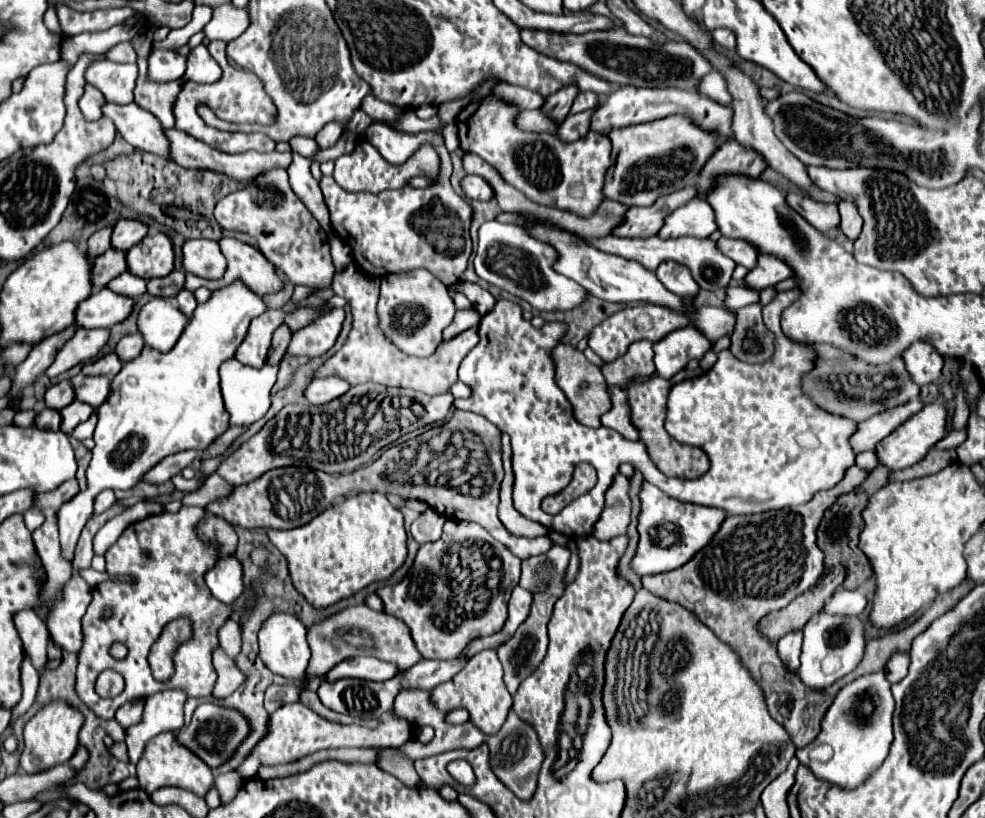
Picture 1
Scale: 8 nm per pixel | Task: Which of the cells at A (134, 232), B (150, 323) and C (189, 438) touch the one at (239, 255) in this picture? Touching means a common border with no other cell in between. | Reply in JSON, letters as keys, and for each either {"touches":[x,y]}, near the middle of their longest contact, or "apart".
{"A":"apart","B":"apart","C":{"touches":[244,284]}}

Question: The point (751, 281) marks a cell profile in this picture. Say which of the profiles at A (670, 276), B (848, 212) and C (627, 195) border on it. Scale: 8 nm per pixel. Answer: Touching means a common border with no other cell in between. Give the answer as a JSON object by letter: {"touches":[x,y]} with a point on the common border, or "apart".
{"A":"apart","B":"apart","C":"apart"}

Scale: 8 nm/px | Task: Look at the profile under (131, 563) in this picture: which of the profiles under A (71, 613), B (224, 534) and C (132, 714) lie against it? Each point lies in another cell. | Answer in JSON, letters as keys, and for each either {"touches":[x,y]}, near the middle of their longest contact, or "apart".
{"A":{"touches":[81,620]},"B":{"touches":[207,540]},"C":{"touches":[126,703]}}

